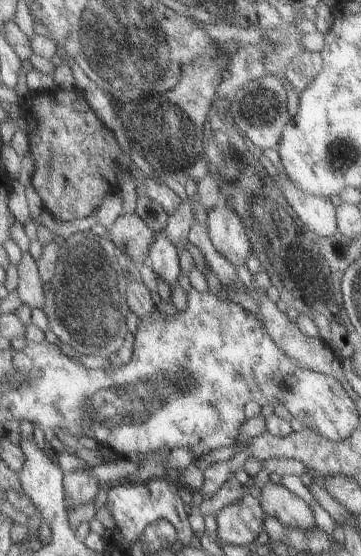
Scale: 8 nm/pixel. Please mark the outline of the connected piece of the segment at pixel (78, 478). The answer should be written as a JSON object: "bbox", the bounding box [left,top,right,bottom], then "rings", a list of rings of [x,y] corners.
{"bbox":[63,471,100,507],"rings":[[[68,471],[63,476],[64,496],[68,497],[73,507],[93,501],[97,494],[100,482],[90,472]]]}

